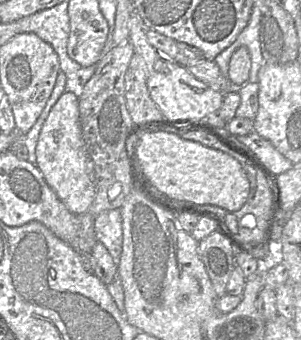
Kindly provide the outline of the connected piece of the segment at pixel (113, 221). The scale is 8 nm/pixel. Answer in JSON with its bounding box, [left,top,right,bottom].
[94,210,123,262]

